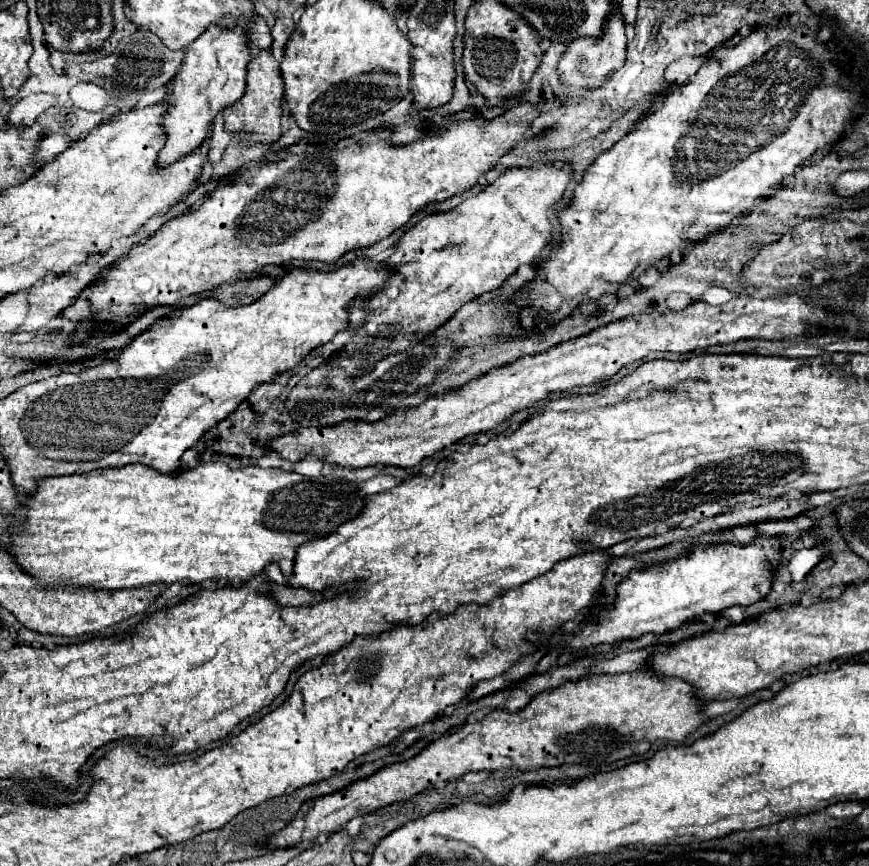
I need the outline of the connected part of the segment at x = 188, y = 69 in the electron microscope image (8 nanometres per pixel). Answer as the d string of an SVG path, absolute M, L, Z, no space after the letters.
M208 28L194 44L188 46L184 60L170 80L168 92L162 102L168 104L168 110L162 116L162 128L166 132L166 144L158 154L156 164L166 168L188 156L202 144L212 130L214 118L224 108L232 106L238 98L244 96L246 88L246 64L252 58L250 44L246 40L246 32L242 28L224 30L224 28Z

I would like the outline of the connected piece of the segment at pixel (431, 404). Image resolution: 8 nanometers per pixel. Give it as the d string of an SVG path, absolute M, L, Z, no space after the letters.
M796 294L774 298L774 300L772 298L758 300L758 298L750 298L750 296L736 296L722 306L710 306L706 302L694 302L680 312L666 312L666 314L660 314L656 318L654 318L654 314L636 314L636 318L630 316L632 320L610 322L610 324L606 324L606 326L602 326L602 328L598 328L598 330L594 330L582 338L562 342L562 344L550 348L548 352L542 352L536 356L522 356L520 360L516 360L508 366L496 368L496 370L488 372L486 376L464 384L456 392L444 392L440 396L432 396L416 408L392 412L386 418L372 422L372 424L348 420L348 422L340 422L334 428L306 428L302 434L296 432L296 434L286 434L286 436L274 438L268 444L268 450L276 450L282 458L286 458L290 462L298 462L304 456L314 454L320 460L328 460L328 462L334 462L340 466L350 466L350 468L364 468L364 466L412 468L412 466L420 464L424 458L440 452L442 448L458 442L464 436L492 430L496 424L510 418L516 410L524 410L524 408L534 406L538 400L546 398L550 392L572 390L572 388L580 388L580 386L594 386L602 380L608 380L626 364L646 358L648 352L652 352L652 350L668 350L668 352L686 354L686 352L692 352L696 348L706 348L706 346L714 346L714 344L732 344L732 342L738 342L742 338L778 340L778 338L794 338L794 336L818 336L818 330L812 322L824 320L828 316L830 316L830 312L826 312L820 306L812 306L812 302L802 302L802 298Z

